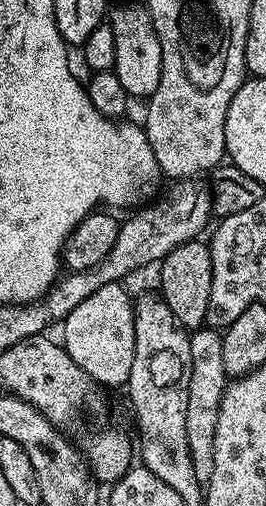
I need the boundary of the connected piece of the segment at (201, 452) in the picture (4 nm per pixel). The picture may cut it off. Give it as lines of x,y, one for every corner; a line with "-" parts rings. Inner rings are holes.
202,326
189,337
191,342
191,382
187,386
187,446
193,463
193,476
201,485
208,485
211,466
215,464
215,422
219,420
219,402
225,393
227,377
223,370
222,333

